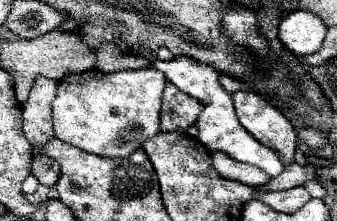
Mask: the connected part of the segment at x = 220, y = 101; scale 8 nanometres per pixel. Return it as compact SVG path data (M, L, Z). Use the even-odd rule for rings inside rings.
M175 57L173 61L159 61L157 59L153 65L167 77L167 81L171 81L183 93L187 93L187 95L195 97L199 103L203 103L203 111L197 119L197 129L199 129L197 139L209 151L223 151L223 153L231 155L231 159L235 159L235 161L249 163L249 165L255 165L255 167L263 169L269 177L281 175L283 165L281 165L279 157L271 149L267 149L259 141L255 141L253 135L249 131L245 131L245 127L239 123L233 101L231 101L231 95L217 81L217 77L219 77L217 69L213 69L211 65L197 63L189 57Z

